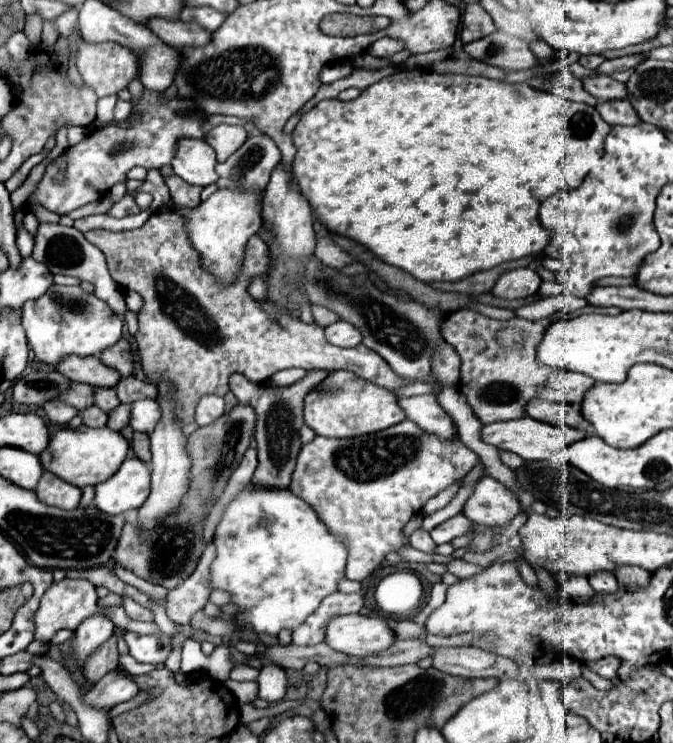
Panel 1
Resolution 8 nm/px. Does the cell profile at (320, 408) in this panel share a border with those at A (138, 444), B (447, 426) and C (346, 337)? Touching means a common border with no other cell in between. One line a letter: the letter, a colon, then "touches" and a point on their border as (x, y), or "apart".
A: apart
B: touches (402, 408)
C: apart

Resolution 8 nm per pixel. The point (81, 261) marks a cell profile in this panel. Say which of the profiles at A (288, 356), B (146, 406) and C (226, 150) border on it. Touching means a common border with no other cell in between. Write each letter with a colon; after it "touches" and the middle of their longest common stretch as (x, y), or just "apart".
A: touches (105, 260)
B: apart
C: apart

